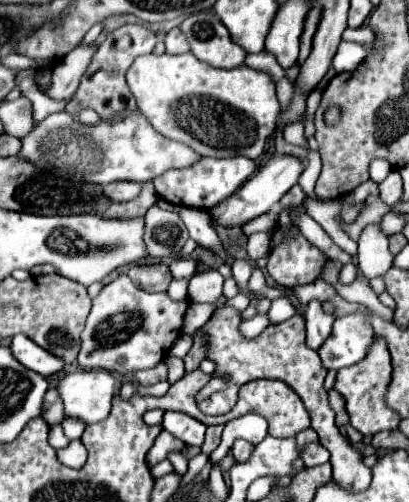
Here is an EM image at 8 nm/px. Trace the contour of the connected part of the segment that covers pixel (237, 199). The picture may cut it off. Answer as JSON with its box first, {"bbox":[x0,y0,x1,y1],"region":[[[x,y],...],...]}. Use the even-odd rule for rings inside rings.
{"bbox":[209,155,305,227],"region":[[[273,155],[267,165],[257,171],[255,177],[251,177],[249,181],[245,181],[233,195],[229,195],[225,201],[217,203],[217,207],[209,209],[209,217],[213,219],[213,223],[221,225],[221,227],[239,227],[245,225],[247,221],[271,211],[271,207],[275,207],[279,203],[279,199],[297,183],[299,175],[303,173],[305,165],[301,159],[291,157],[291,155]]]}

